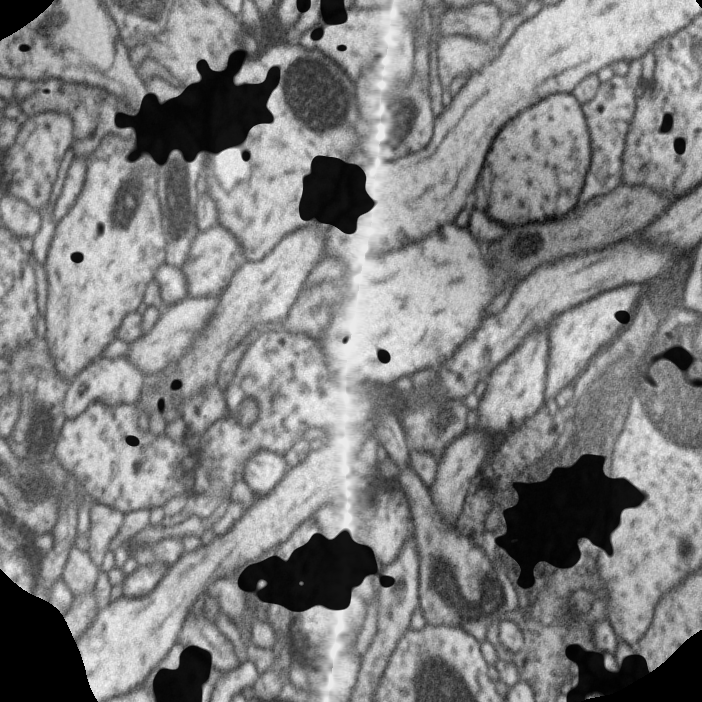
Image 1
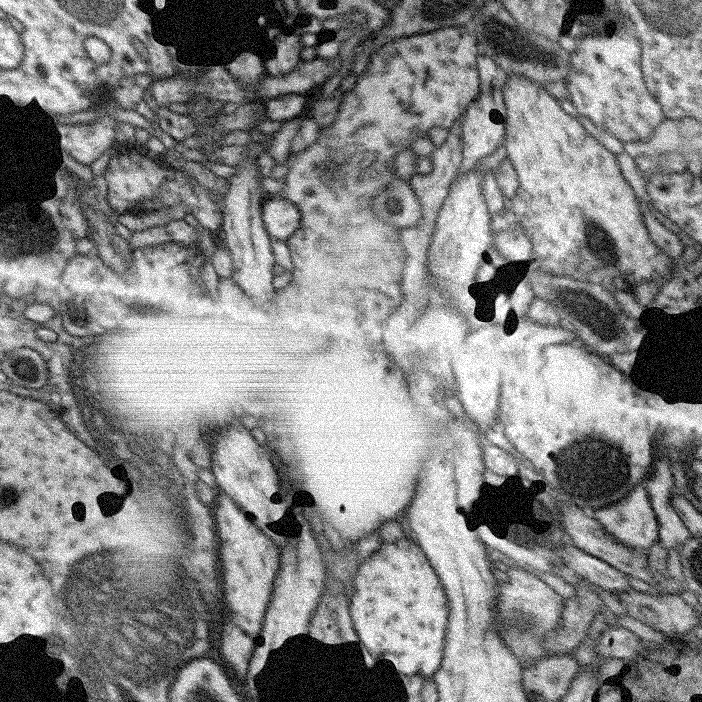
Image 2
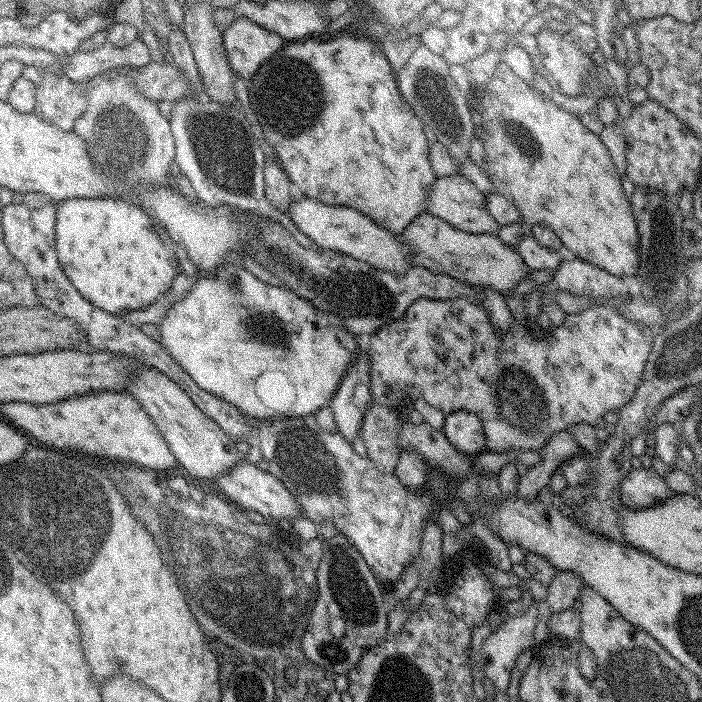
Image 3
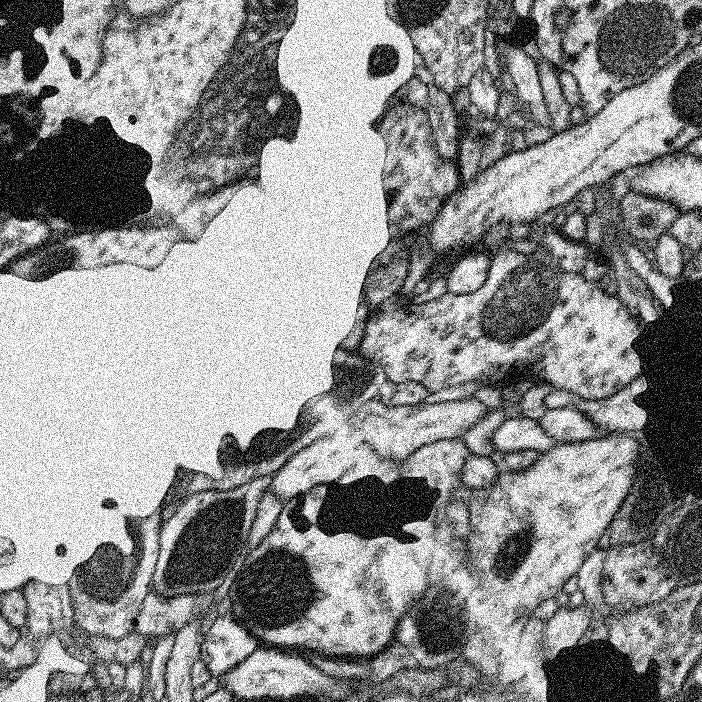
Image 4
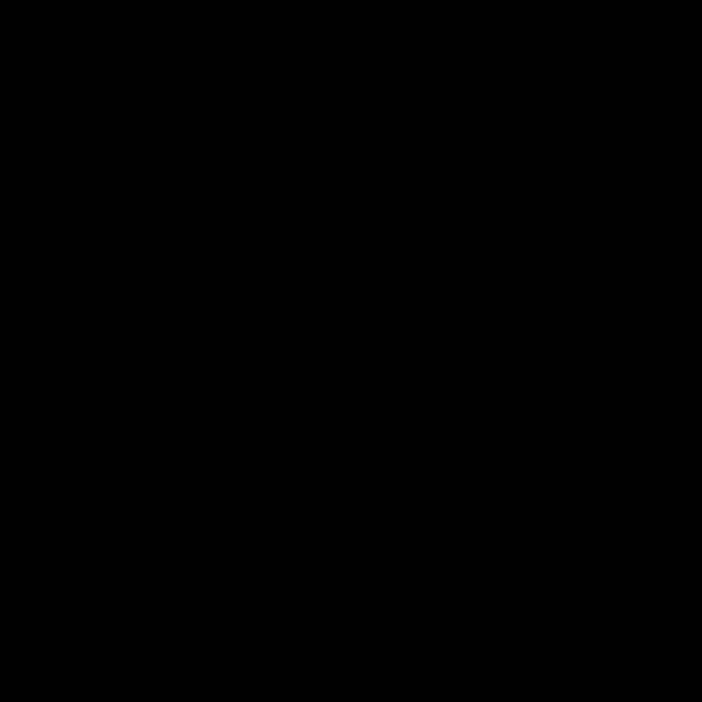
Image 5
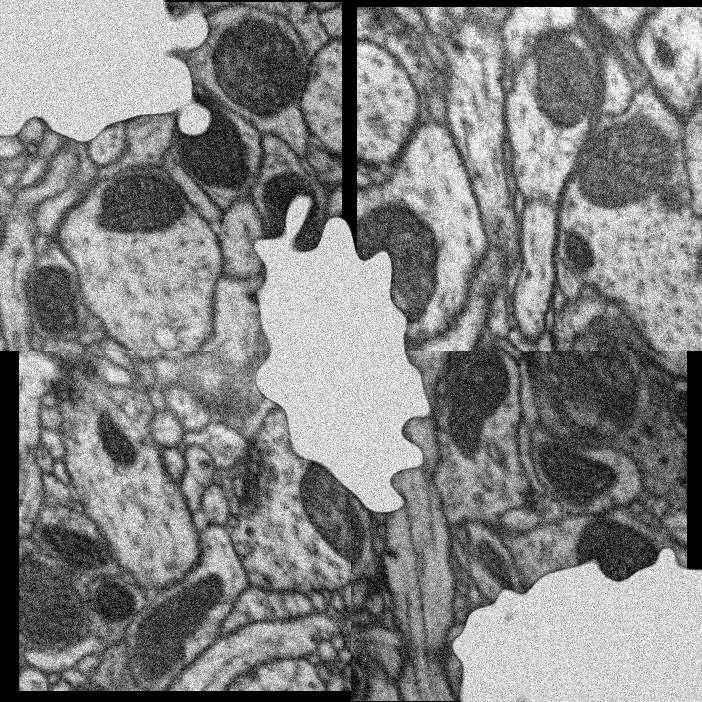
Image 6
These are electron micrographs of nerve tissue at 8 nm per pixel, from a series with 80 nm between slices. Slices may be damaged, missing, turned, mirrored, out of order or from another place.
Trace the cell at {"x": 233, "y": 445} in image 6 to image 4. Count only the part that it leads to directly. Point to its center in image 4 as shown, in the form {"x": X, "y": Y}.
{"x": 478, "y": 442}

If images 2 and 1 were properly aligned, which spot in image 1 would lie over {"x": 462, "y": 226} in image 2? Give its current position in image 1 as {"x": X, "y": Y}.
{"x": 179, "y": 335}

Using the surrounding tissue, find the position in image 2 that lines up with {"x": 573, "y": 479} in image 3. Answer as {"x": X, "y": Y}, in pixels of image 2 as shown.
{"x": 265, "y": 115}

